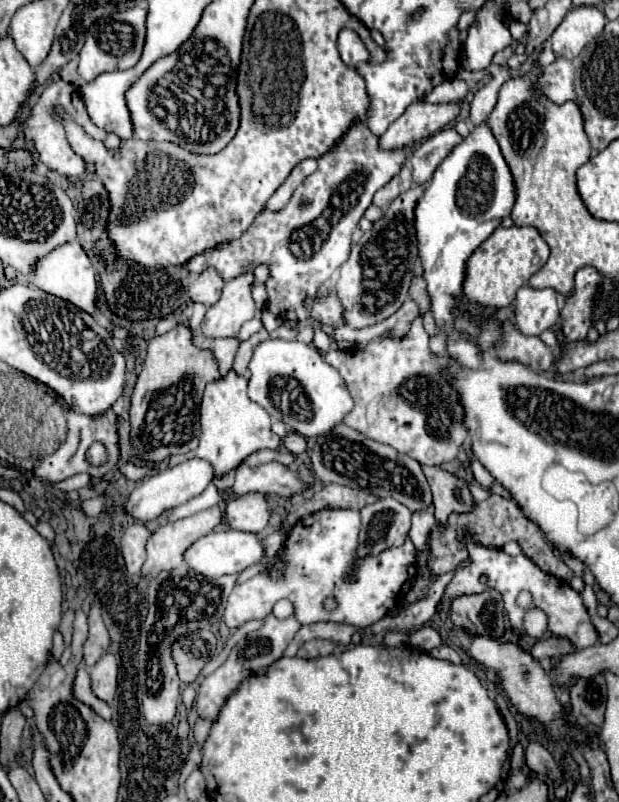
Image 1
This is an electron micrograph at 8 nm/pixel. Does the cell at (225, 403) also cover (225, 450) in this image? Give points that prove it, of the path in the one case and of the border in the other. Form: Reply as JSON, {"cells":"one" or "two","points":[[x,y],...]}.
{"cells":"one","points":[[232,427]]}

